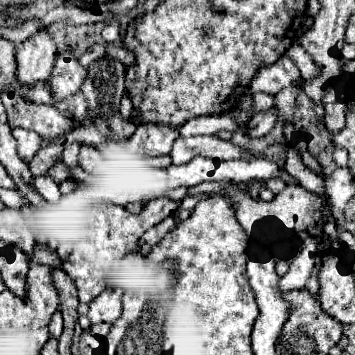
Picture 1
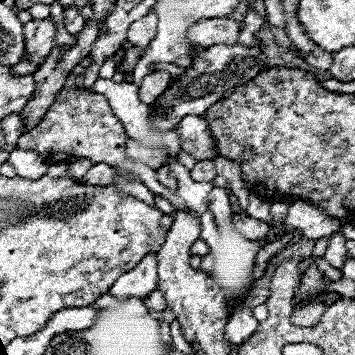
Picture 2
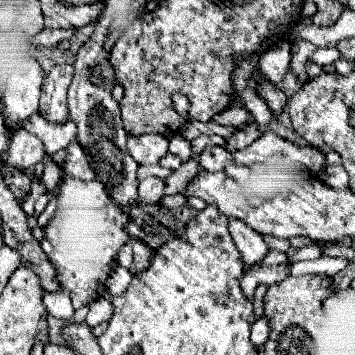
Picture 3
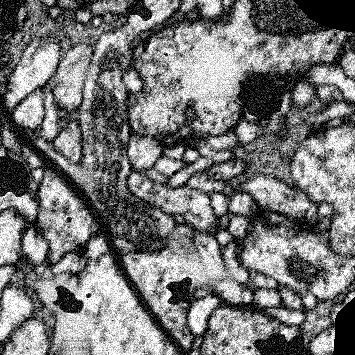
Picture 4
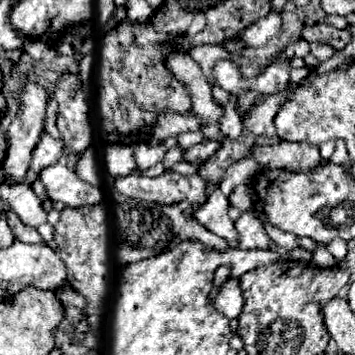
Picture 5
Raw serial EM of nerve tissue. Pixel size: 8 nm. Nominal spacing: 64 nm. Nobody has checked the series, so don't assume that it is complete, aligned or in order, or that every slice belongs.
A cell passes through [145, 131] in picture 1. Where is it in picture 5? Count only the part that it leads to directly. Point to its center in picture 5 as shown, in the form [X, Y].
[120, 162]

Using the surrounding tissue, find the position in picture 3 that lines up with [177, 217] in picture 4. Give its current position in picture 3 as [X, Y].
[198, 205]

